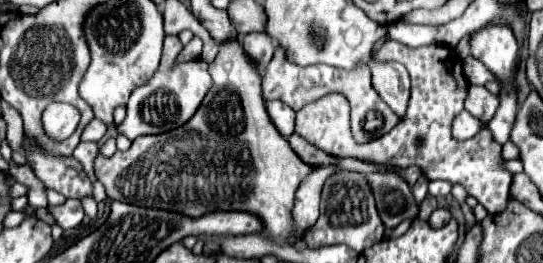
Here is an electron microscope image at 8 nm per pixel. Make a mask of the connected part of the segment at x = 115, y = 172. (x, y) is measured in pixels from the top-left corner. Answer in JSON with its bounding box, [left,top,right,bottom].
[95,38,311,240]

